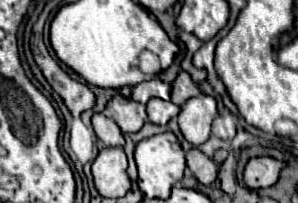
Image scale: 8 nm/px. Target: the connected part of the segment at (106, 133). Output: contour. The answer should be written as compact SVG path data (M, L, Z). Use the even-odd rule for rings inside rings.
M104 114L92 116L92 128L104 146L124 146L124 136L122 136L118 124L114 120L106 118Z

